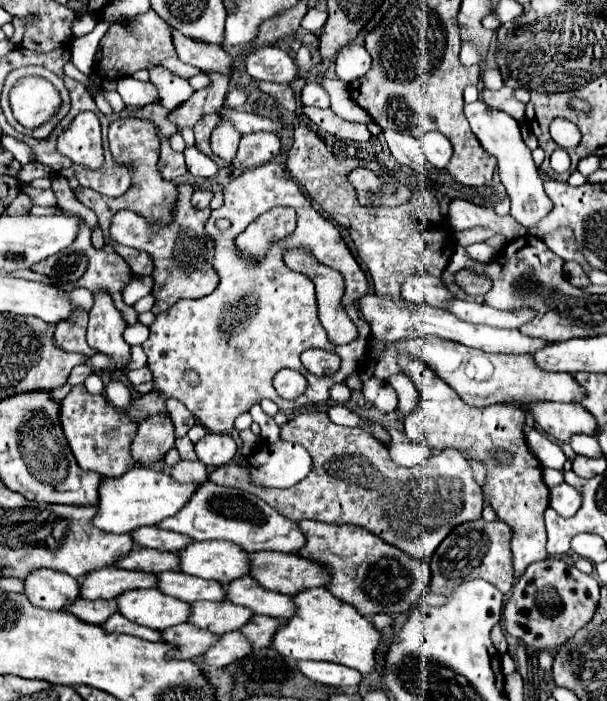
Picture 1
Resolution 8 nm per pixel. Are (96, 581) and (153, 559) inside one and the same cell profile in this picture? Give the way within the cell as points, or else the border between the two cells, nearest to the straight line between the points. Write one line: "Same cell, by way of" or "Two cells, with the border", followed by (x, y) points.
Two cells, with the border (117, 565), (119, 568), (124, 568), (125, 570), (150, 572), (157, 575)

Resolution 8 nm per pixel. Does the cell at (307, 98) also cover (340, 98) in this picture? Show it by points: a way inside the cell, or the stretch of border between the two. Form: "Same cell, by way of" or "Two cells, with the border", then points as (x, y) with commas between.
Two cells, with the border (315, 80), (317, 84), (320, 84), (320, 87), (326, 88), (328, 90), (330, 96), (330, 107)

